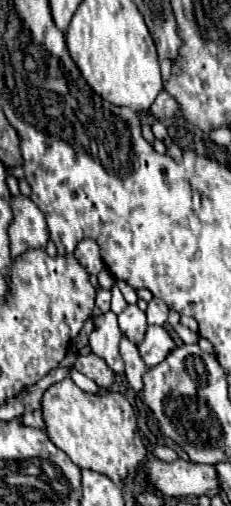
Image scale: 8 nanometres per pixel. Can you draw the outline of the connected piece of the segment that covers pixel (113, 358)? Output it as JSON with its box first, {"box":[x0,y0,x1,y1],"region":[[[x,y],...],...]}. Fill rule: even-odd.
{"box":[90,310,124,374],"region":[[[110,310],[94,320],[94,332],[90,334],[90,348],[96,356],[104,358],[106,364],[118,374],[124,372],[124,362],[120,358],[120,338],[122,332],[118,328],[118,316]]]}

